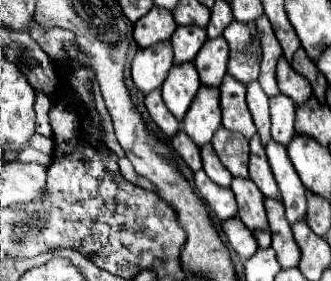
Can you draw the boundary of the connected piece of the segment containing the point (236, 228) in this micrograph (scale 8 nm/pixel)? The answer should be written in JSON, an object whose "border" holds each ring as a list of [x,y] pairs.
{"border":[[[239,217],[227,219],[227,221],[223,223],[223,231],[225,231],[225,235],[227,235],[229,245],[233,247],[233,251],[235,251],[241,259],[249,259],[251,255],[255,255],[255,251],[257,251],[255,237],[253,237],[253,233],[241,223]]]}

